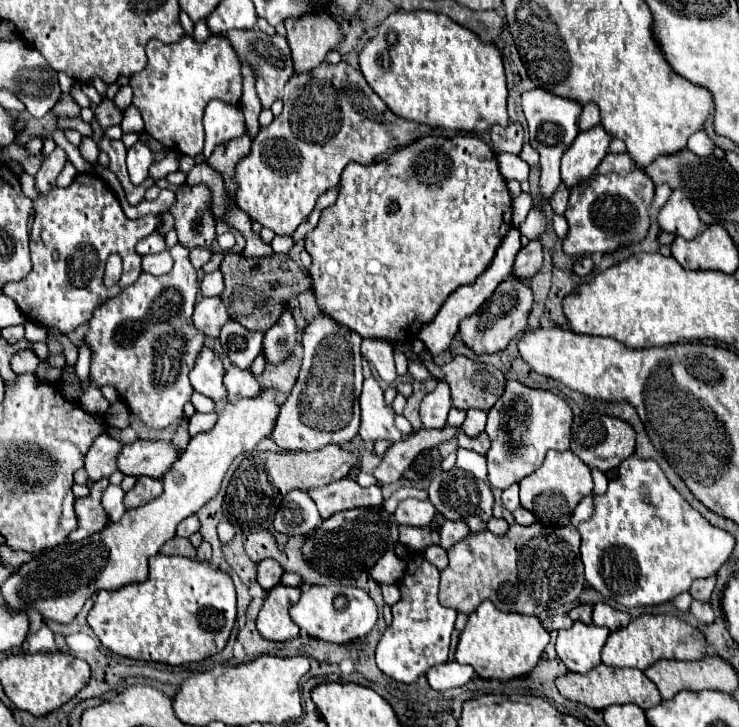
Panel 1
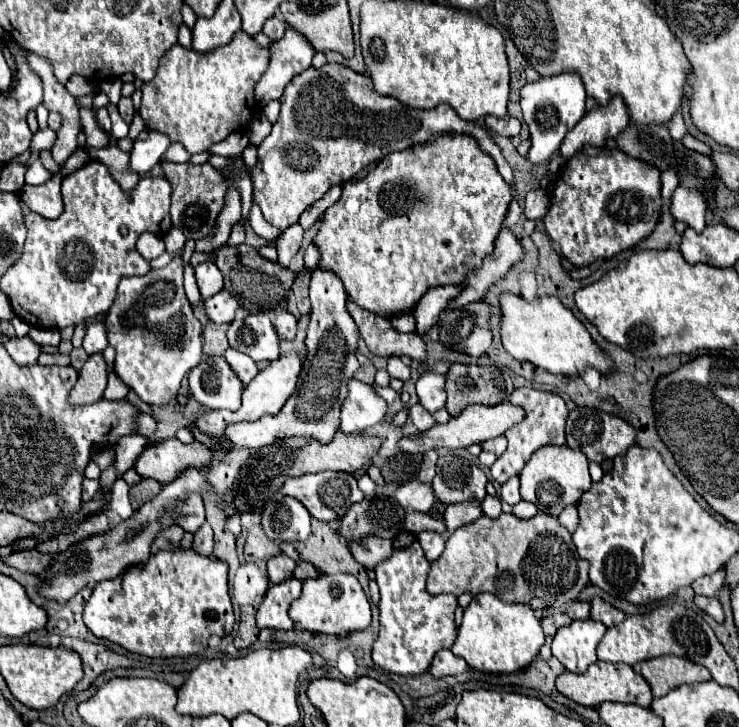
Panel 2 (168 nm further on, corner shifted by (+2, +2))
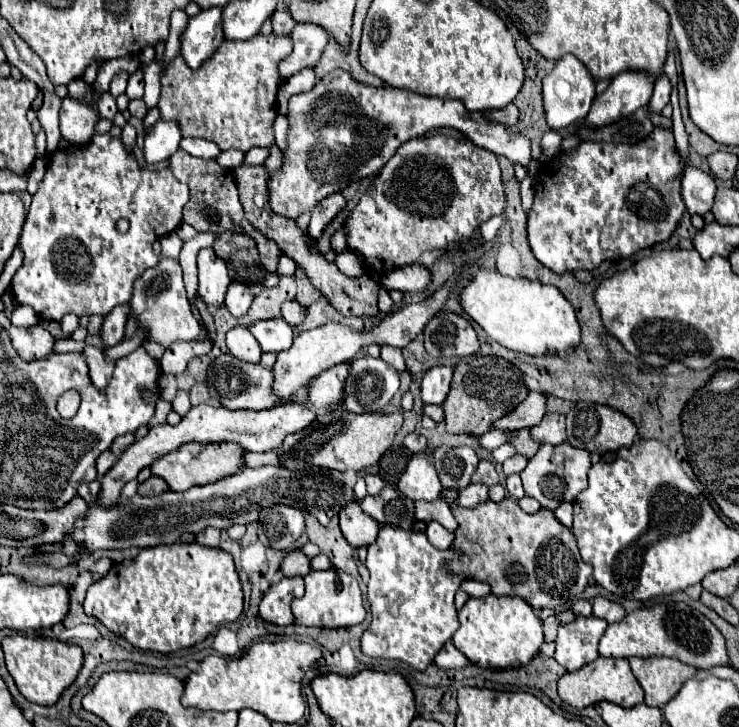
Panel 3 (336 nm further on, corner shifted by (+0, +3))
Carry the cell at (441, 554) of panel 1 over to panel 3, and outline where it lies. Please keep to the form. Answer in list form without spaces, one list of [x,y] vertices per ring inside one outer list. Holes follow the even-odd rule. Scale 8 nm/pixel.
[[[430,522],[426,528],[426,536],[430,540],[430,544],[438,550],[448,550],[452,544],[452,532],[444,530],[438,522]]]

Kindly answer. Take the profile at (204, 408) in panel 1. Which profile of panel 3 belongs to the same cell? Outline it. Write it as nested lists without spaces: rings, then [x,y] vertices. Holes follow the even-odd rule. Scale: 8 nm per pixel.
[[[162,373],[159,377],[158,385],[161,397],[172,403],[178,389],[175,376]]]

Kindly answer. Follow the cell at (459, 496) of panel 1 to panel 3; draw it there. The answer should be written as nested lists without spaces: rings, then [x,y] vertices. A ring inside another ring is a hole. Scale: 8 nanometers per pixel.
[[[438,446],[432,458],[444,488],[456,488],[456,490],[466,488],[478,466],[478,456],[468,446],[462,446],[462,448]]]

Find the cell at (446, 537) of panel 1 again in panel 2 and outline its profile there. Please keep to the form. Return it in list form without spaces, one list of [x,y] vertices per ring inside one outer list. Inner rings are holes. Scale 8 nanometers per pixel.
[[[474,499],[470,503],[448,505],[446,511],[444,511],[444,521],[446,521],[446,527],[448,527],[448,535],[454,529],[472,523],[474,519],[478,519],[478,515],[482,515],[482,507],[480,507],[480,503],[474,503]]]

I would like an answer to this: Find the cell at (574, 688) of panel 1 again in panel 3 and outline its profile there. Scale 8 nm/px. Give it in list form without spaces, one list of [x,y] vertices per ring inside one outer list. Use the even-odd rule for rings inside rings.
[[[598,658],[596,662],[580,668],[578,672],[566,672],[564,678],[558,682],[558,696],[568,702],[574,708],[586,708],[594,706],[602,700],[610,700],[614,704],[620,704],[622,708],[632,708],[636,704],[644,702],[644,690],[636,676],[630,670],[628,660],[624,658]]]

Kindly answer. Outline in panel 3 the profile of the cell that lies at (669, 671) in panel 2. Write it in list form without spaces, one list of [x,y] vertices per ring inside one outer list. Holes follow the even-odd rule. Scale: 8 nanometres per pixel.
[[[632,658],[632,672],[644,688],[646,704],[662,708],[670,698],[676,696],[680,686],[696,676],[698,668],[684,664],[676,658]]]

